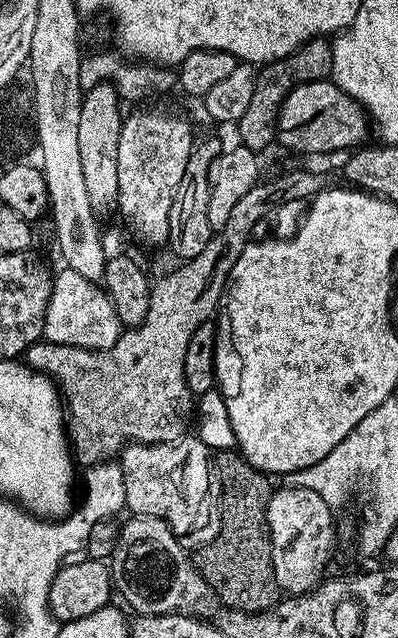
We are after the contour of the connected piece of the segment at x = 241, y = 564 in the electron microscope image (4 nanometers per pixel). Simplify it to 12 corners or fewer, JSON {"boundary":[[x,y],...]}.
{"boundary":[[216,456],[221,532],[192,552],[226,608],[279,601],[270,476]]}

